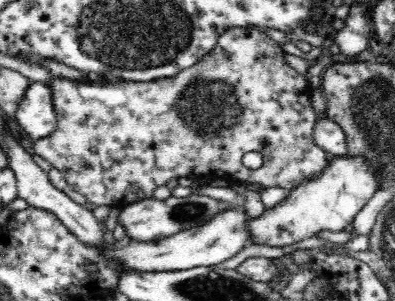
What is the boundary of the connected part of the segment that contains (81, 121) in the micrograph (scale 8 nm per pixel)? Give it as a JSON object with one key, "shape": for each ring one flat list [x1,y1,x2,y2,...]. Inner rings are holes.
{"shape":[[241,27,225,31,218,41,216,47,210,51,210,55,204,56,198,63,179,71,174,77,162,78,153,82,135,82,132,80,110,81,106,77,91,76,90,80,70,80,56,76,50,81,49,88,53,91,53,106,59,118,58,127,52,135,35,141,33,148,36,155,40,155,64,174,64,177,74,191,84,195,88,202,96,205,107,205,109,207,125,207,137,201,152,198,154,189,160,185,166,185,170,179,180,177,191,177,196,180,213,181,221,178,230,182,259,183,265,188,278,185,287,190,295,188,302,180,319,174,334,157,331,153,324,151,314,142,312,133,318,115,312,106,310,95,313,88,308,84,306,74,299,73,284,62,283,55,288,55,267,34,258,27],[248,151,260,151,263,155,263,163,258,169,250,169,242,164,242,156]]}

